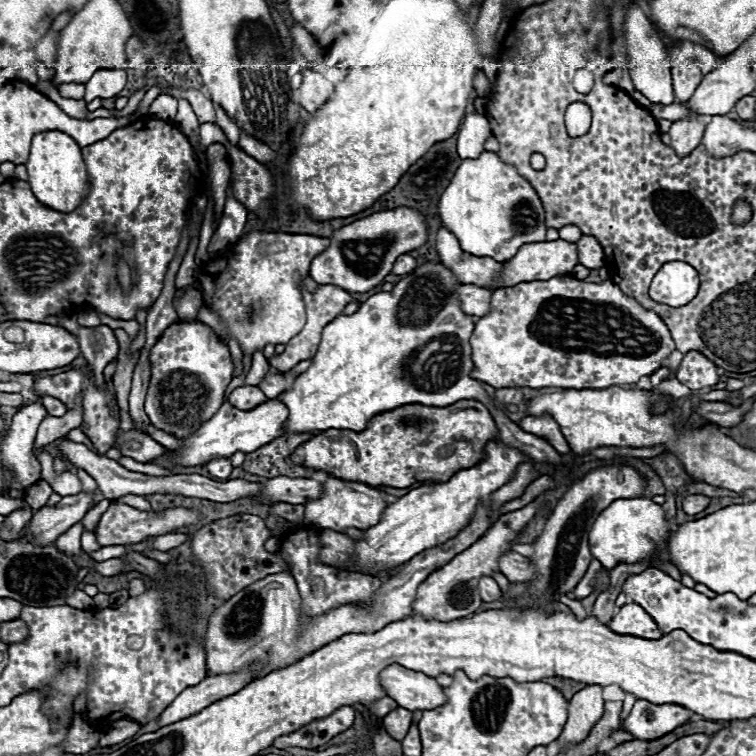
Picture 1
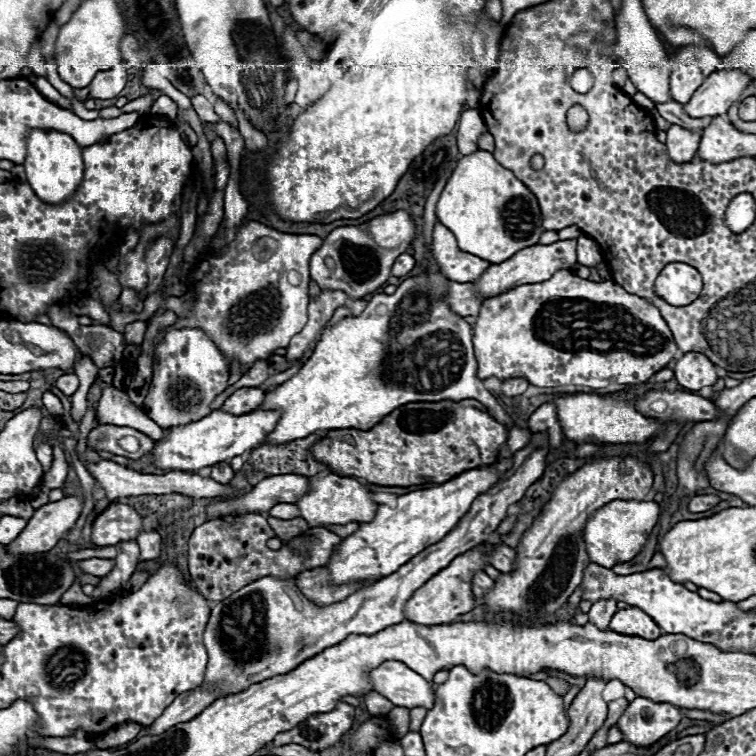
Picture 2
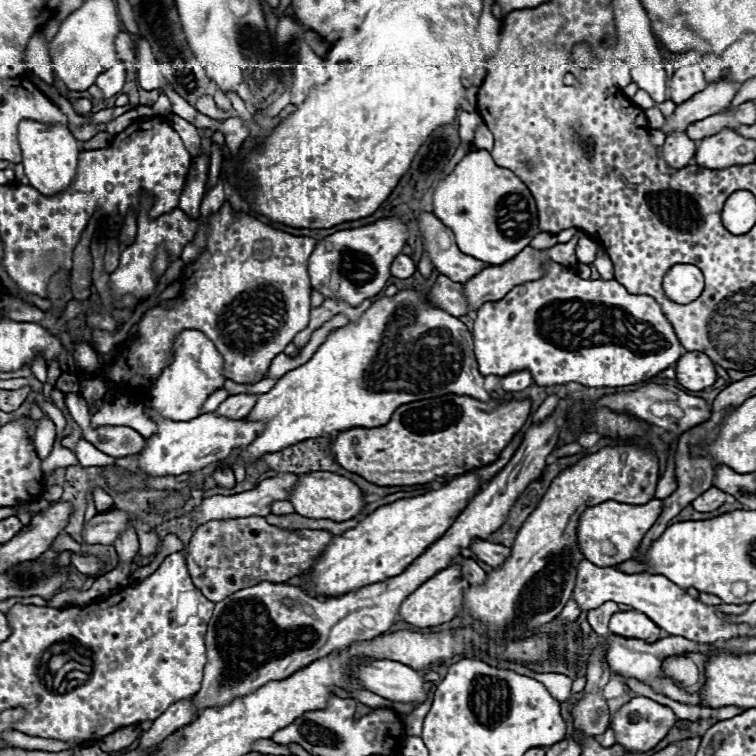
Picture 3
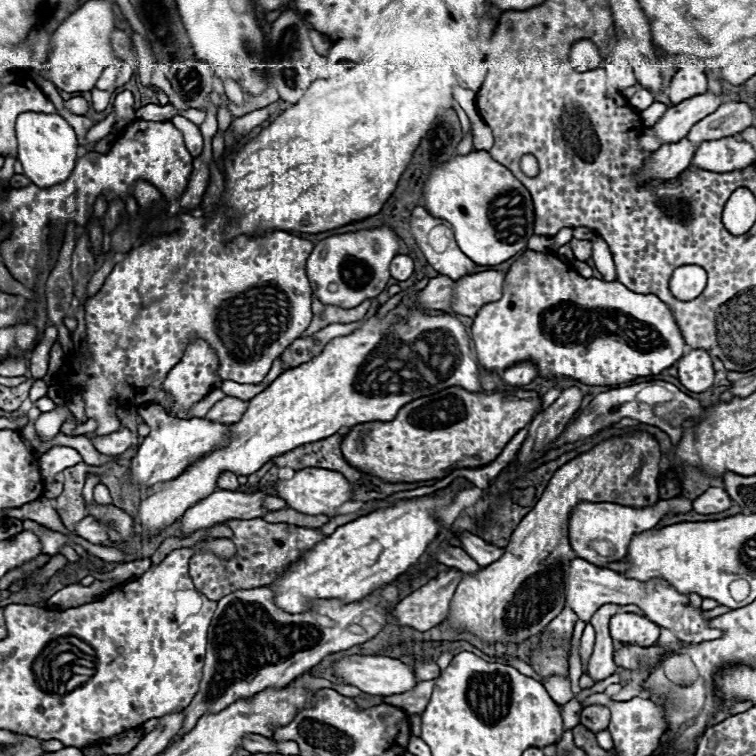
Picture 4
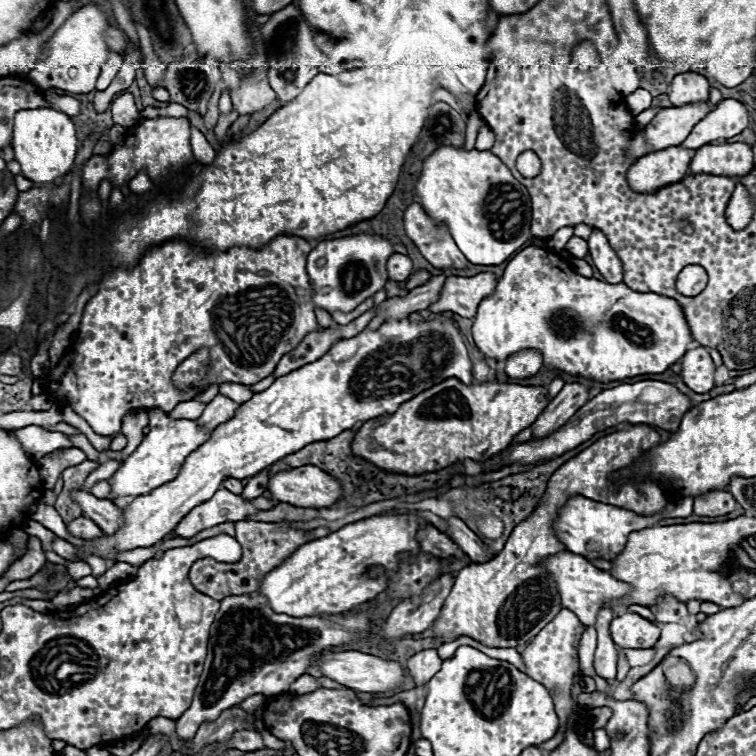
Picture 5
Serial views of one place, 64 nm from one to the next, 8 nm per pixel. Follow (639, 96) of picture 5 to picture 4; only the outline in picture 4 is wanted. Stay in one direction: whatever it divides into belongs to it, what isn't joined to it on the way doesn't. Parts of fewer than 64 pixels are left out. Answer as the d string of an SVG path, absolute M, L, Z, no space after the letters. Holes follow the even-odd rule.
M646 88L636 90L636 94L630 98L630 106L632 106L636 112L646 110L652 102L654 102L654 96L652 96L652 92L648 92Z

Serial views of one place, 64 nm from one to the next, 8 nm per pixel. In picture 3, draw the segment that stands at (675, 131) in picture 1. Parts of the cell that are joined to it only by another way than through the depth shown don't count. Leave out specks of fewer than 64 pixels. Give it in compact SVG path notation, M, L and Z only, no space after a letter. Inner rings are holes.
M672 134L666 138L666 144L662 146L662 160L668 168L680 170L692 162L696 148L698 144L692 142L686 134Z

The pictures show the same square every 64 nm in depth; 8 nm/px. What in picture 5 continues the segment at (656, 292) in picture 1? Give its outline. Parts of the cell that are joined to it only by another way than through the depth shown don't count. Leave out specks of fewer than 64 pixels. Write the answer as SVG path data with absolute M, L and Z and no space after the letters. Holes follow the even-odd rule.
M696 264L686 266L678 274L678 290L684 296L696 296L696 294L700 294L700 290L704 290L706 282L708 282L706 270L702 266L696 266Z

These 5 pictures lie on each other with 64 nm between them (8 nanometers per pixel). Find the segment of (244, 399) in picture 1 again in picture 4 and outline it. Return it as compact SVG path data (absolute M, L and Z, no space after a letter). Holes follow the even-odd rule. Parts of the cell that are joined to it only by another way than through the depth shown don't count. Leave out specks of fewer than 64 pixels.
M224 396L222 400L218 400L208 410L206 420L220 422L220 424L230 424L230 422L236 422L236 418L240 418L240 414L244 414L246 408L248 408L248 402L242 402L242 400L232 398L232 396Z

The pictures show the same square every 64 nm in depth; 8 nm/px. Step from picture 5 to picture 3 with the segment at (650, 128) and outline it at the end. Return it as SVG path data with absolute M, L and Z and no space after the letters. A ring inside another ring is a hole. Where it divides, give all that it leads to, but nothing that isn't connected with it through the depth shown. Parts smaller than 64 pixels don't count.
M722 78L716 84L708 84L700 94L694 94L690 100L682 102L676 106L676 110L664 120L664 124L660 126L660 130L670 136L674 132L684 132L692 122L704 120L716 112L720 112L722 108L726 108L732 98L736 96L740 84L736 84L734 80Z

